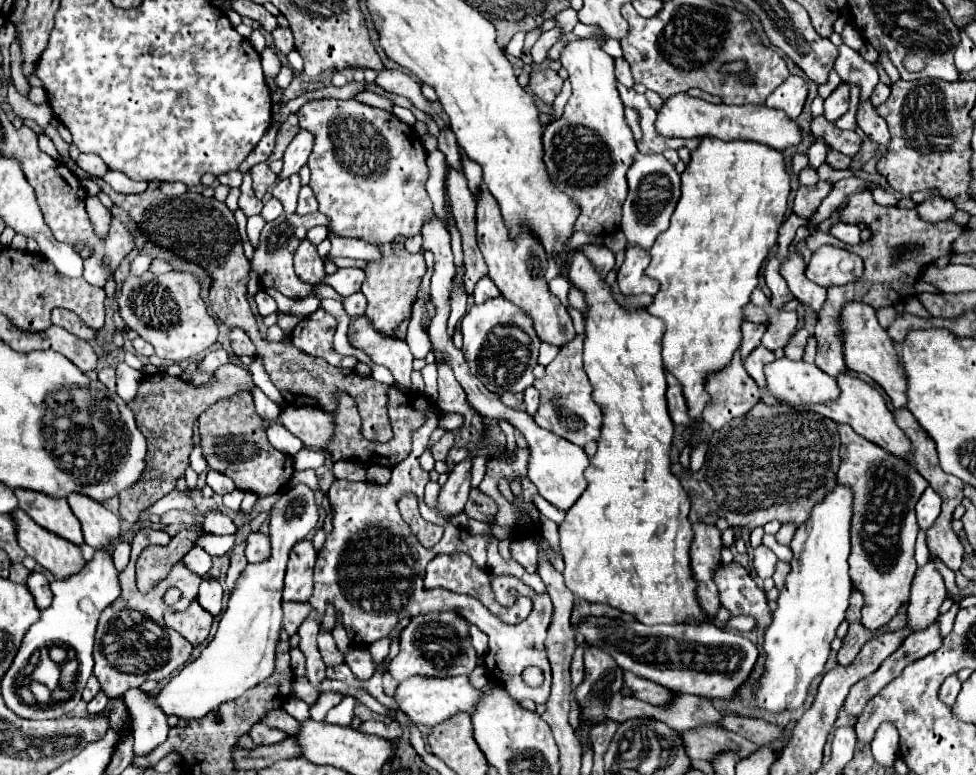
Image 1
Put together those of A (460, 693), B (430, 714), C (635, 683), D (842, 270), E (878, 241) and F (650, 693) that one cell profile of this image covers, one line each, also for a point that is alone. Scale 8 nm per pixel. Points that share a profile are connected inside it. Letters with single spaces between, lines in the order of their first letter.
A B
C F
D
E

